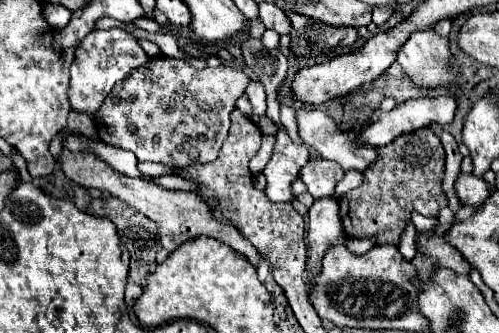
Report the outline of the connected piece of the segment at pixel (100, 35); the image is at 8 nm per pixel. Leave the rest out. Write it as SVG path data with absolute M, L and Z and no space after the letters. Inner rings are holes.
M123 29L109 31L91 31L75 49L75 61L71 63L71 81L69 81L69 103L77 113L95 115L109 95L113 85L125 79L135 67L141 67L149 61L149 55L141 49L139 39L129 35Z

